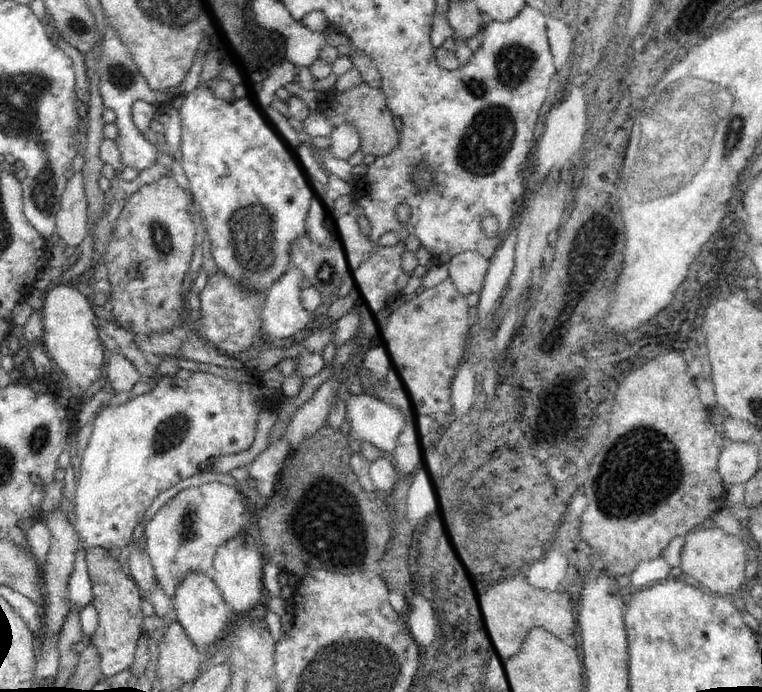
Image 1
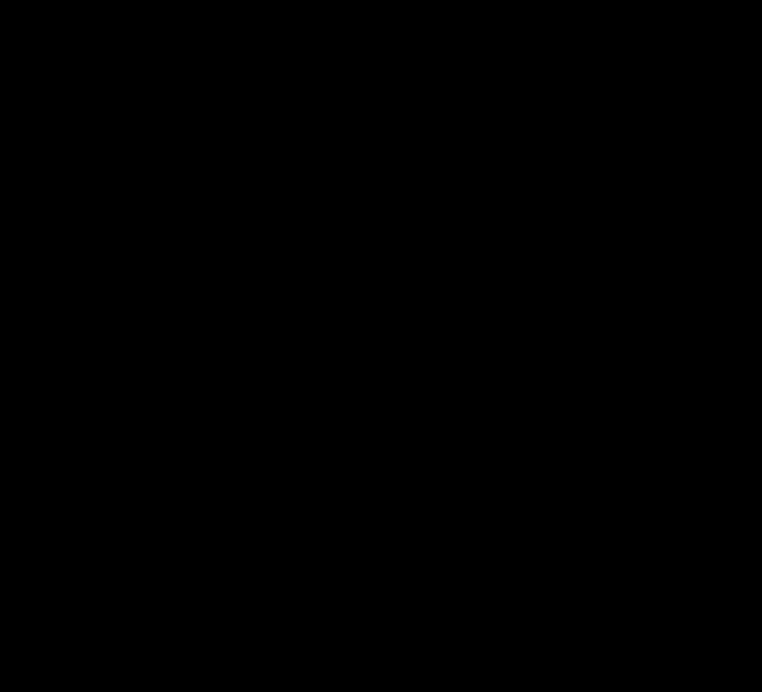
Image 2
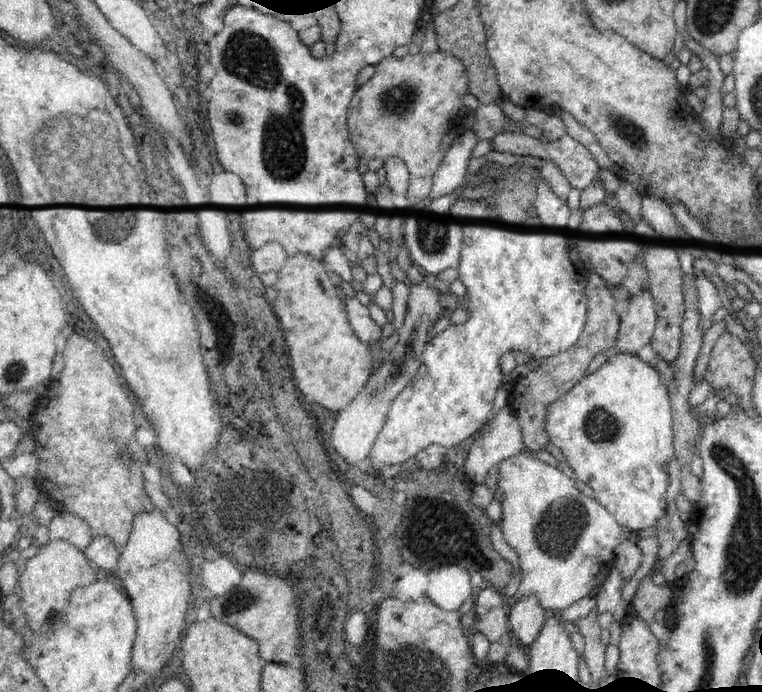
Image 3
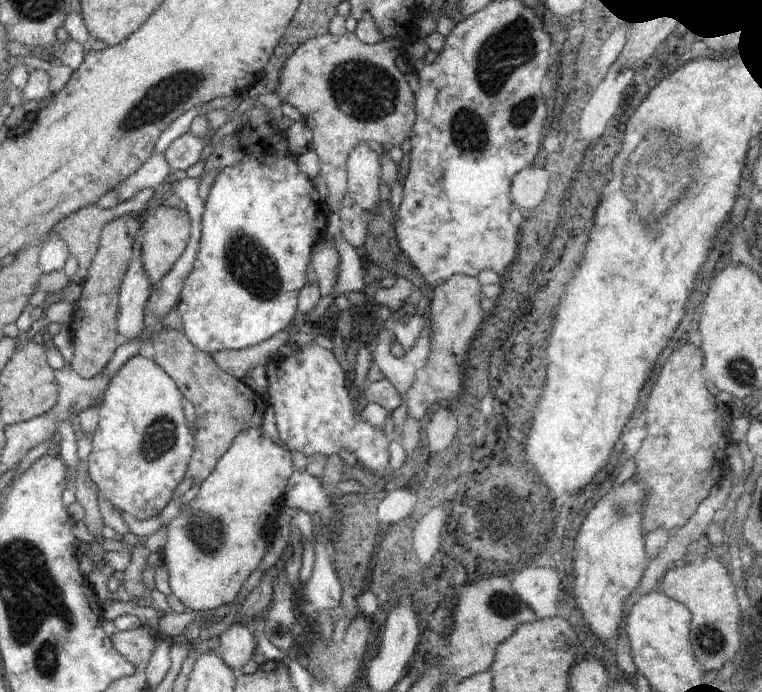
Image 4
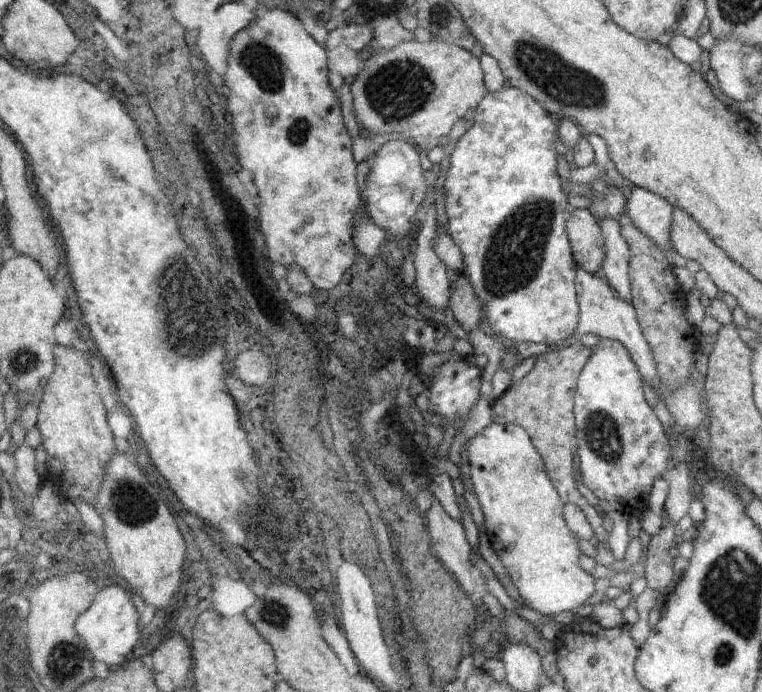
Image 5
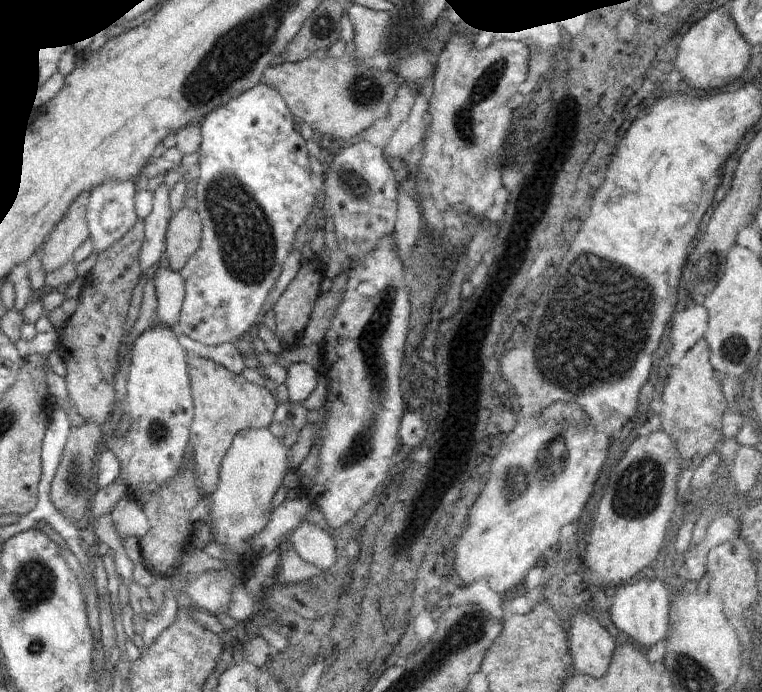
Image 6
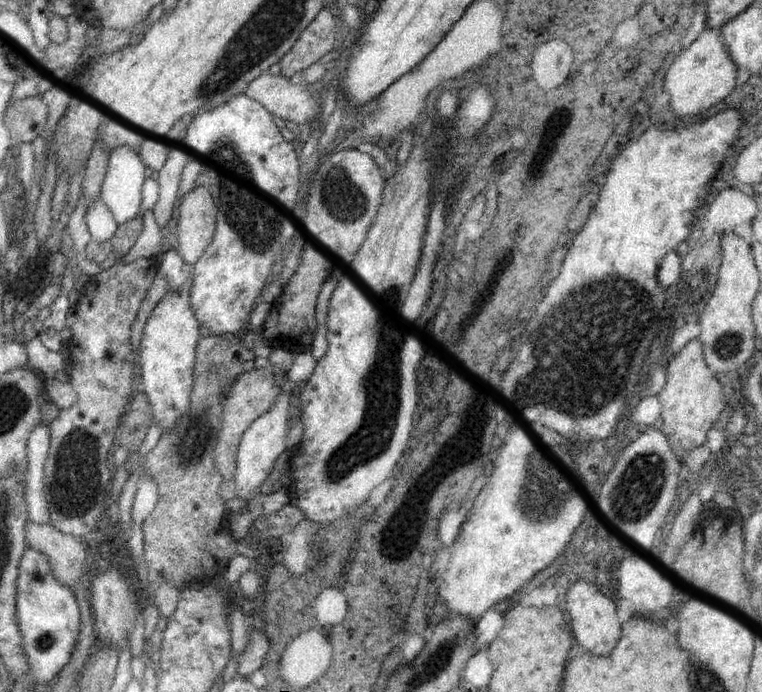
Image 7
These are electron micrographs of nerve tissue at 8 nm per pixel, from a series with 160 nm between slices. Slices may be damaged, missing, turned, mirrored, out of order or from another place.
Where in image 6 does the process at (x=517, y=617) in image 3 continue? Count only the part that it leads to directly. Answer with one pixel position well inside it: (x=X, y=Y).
(x=236, y=691)

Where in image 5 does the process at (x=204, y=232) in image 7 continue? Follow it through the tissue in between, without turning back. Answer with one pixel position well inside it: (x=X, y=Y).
(x=583, y=234)

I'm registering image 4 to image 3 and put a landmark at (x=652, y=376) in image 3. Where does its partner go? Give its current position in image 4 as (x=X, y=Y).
(x=110, y=389)

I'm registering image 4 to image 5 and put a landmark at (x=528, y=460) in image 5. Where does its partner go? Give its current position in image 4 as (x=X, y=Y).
(x=233, y=460)

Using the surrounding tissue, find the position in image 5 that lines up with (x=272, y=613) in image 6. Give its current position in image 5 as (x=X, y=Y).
(x=489, y=613)

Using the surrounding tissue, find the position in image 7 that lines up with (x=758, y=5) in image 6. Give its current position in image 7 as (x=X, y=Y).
(x=756, y=8)

